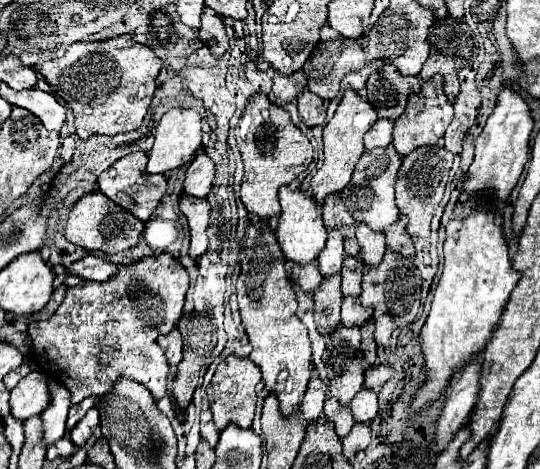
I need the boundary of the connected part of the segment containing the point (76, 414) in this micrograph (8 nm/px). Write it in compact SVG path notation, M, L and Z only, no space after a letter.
M85 398L83 402L79 402L77 406L73 406L73 408L69 410L69 418L67 418L67 436L69 436L69 432L73 430L73 426L87 414L87 410L95 406L95 400L97 400L97 398Z

